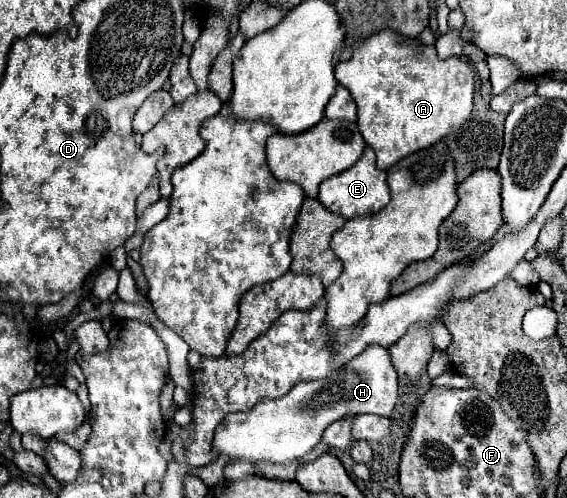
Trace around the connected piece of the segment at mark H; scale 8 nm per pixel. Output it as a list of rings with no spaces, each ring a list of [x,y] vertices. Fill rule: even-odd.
[[[367,346],[359,356],[339,370],[333,370],[327,378],[299,382],[283,398],[263,400],[253,410],[229,414],[217,426],[213,446],[229,460],[293,462],[319,444],[323,430],[331,422],[359,414],[391,418],[397,398],[397,372],[393,370],[389,352],[383,346]]]

